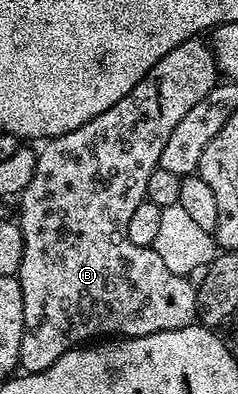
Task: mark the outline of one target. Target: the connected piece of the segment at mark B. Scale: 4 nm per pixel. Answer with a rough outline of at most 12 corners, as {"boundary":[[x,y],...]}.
{"boundary":[[203,38],[39,148],[21,372],[197,322],[130,213],[218,82]]}

